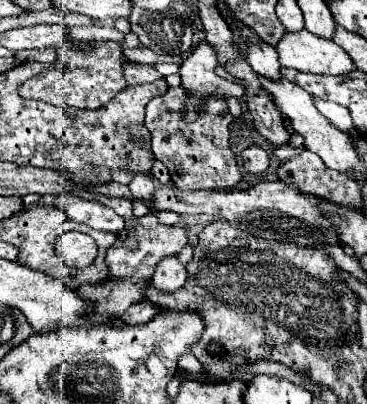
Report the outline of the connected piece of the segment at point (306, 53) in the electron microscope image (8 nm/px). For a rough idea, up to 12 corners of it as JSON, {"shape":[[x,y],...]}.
{"shape":[[309,30],[275,46],[283,68],[349,74],[351,58]]}

